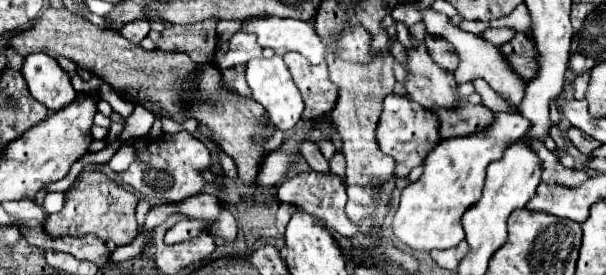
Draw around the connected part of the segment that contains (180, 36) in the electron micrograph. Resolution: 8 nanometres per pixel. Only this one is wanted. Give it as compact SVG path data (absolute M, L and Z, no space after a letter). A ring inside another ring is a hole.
M216 18L188 24L188 26L168 26L162 32L162 38L156 42L158 50L178 50L188 52L192 62L206 66L214 62L214 34Z

